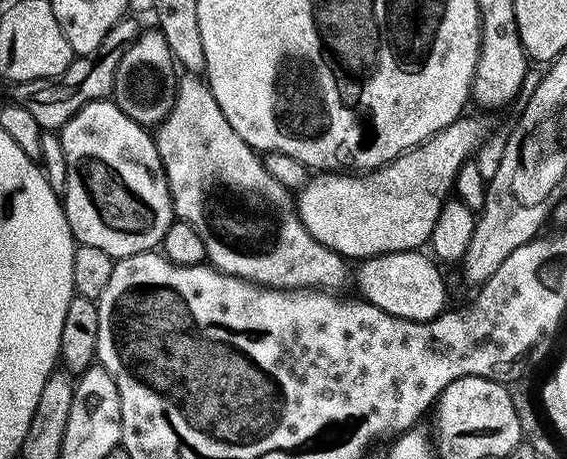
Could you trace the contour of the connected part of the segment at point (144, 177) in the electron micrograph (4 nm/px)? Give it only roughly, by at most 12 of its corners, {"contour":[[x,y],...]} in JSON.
{"contour":[[109,98],[60,128],[75,240],[116,261],[176,219],[155,136]]}

